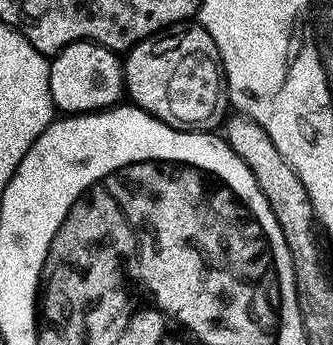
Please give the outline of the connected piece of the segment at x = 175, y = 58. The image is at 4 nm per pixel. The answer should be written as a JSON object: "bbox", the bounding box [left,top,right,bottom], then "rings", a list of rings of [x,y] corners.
{"bbox":[122,22,228,132],"rings":[[[186,22],[169,34],[150,36],[133,44],[124,56],[122,79],[125,95],[134,99],[131,100],[133,107],[143,108],[149,116],[163,120],[180,132],[214,132],[217,124],[219,127],[228,115],[226,74],[222,70],[222,59],[216,50],[216,42],[212,42],[201,23]]]}

